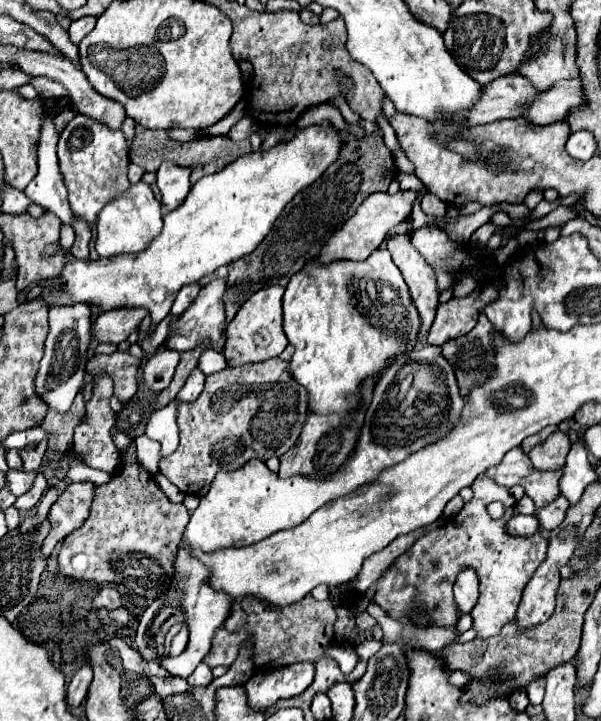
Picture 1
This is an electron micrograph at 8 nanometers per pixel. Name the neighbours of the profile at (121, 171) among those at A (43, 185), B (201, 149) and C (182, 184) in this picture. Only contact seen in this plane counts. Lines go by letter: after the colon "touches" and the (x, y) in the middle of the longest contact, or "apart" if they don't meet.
A: touches (62, 177)
B: touches (128, 155)
C: apart

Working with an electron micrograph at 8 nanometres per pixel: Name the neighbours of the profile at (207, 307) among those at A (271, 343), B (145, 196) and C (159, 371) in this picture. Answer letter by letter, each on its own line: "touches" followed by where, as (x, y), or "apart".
A: touches (225, 338)
B: apart
C: touches (173, 349)

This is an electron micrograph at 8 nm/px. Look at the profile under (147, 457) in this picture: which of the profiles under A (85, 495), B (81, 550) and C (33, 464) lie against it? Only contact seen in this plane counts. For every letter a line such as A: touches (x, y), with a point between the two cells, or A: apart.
A: apart
B: touches (140, 462)
C: apart

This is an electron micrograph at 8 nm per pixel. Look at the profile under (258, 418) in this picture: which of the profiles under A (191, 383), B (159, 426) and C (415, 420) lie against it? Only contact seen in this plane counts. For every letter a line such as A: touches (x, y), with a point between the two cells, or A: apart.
A: touches (199, 393)
B: touches (178, 434)
C: touches (230, 470)

